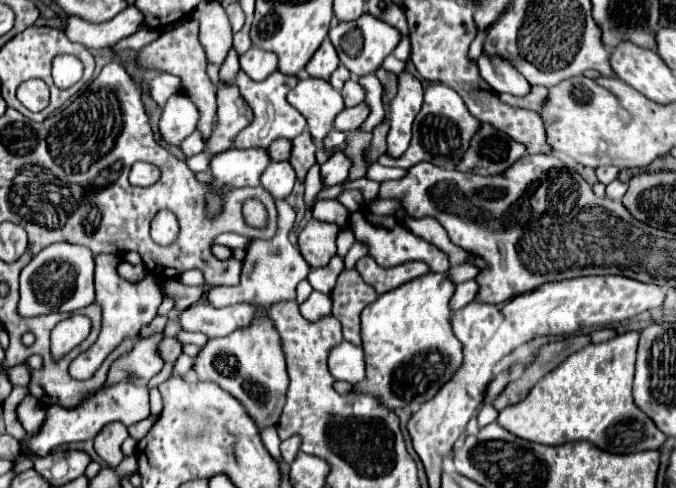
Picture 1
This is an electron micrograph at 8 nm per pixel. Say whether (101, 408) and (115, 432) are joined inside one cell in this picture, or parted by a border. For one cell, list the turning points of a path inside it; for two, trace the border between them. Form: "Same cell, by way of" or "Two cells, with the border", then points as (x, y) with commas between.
Two cells, with the border (93, 440), (94, 437), (96, 437), (96, 435), (98, 435), (98, 433), (100, 433), (100, 431), (107, 424), (113, 422), (120, 422), (128, 426)

